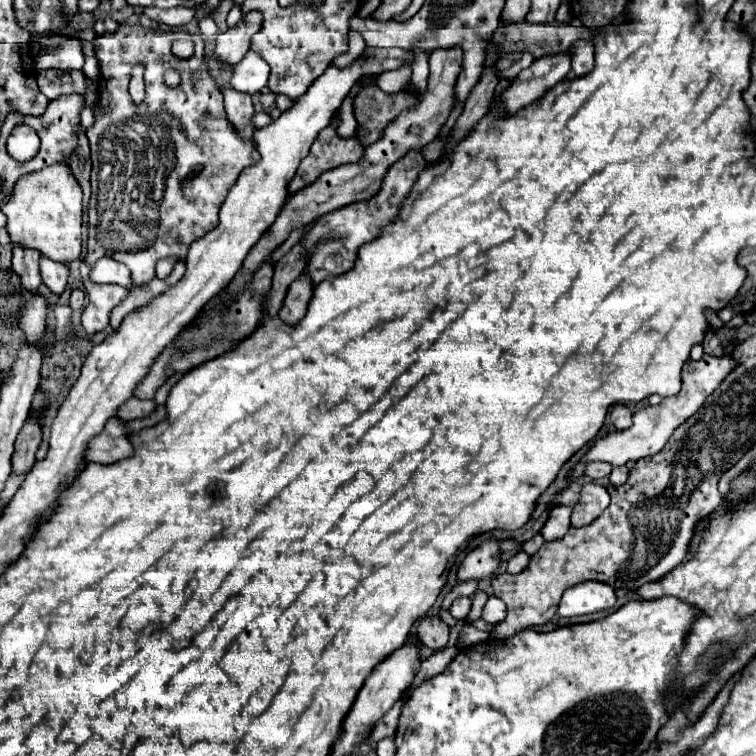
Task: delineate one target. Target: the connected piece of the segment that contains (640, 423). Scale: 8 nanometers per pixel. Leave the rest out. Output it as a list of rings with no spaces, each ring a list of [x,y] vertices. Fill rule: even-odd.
[[[704,354],[702,360],[694,362],[694,360],[686,360],[684,368],[682,368],[682,390],[672,396],[672,398],[664,398],[658,406],[646,406],[642,410],[638,410],[634,414],[634,424],[628,430],[622,432],[612,432],[606,438],[596,440],[596,444],[588,450],[588,454],[582,458],[582,462],[576,466],[574,470],[574,478],[584,476],[584,466],[588,462],[600,460],[600,462],[608,462],[612,466],[622,466],[628,460],[640,460],[644,456],[654,456],[658,454],[664,444],[668,442],[668,438],[672,436],[672,432],[686,420],[690,418],[700,406],[702,402],[720,386],[720,382],[728,376],[728,372],[734,370],[734,358],[732,356],[710,356]]]

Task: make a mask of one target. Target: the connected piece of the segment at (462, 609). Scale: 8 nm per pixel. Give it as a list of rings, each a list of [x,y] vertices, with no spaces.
[[[456,598],[454,600],[454,604],[452,604],[452,608],[450,608],[450,614],[456,618],[456,620],[462,620],[462,622],[466,622],[468,620],[468,612],[470,612],[470,604],[472,604],[472,600],[470,598]]]

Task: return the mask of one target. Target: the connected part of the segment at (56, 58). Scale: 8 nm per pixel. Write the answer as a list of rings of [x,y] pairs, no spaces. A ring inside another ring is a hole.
[[[48,38],[46,46],[40,56],[34,58],[38,70],[80,70],[84,64],[84,54],[82,54],[82,42],[76,38],[70,38],[64,48],[56,50],[56,38]]]

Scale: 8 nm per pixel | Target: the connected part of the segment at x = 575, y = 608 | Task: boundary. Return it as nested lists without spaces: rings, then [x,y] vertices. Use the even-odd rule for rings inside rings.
[[[582,582],[574,588],[568,588],[562,596],[558,616],[570,618],[570,616],[582,616],[592,614],[600,610],[608,610],[616,604],[614,588],[602,582]]]

